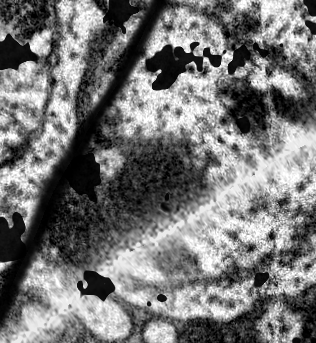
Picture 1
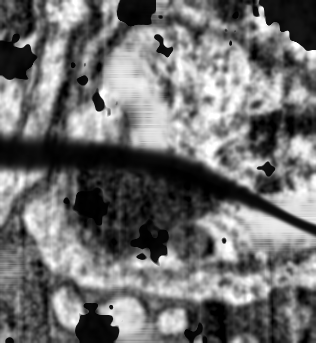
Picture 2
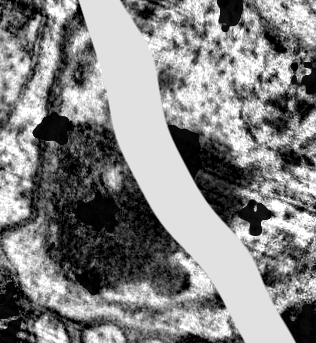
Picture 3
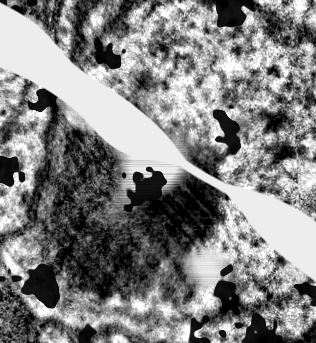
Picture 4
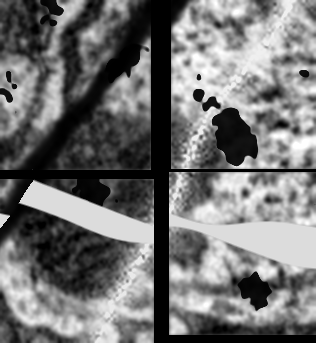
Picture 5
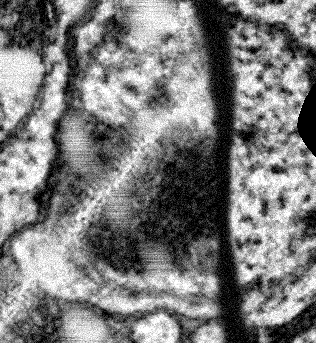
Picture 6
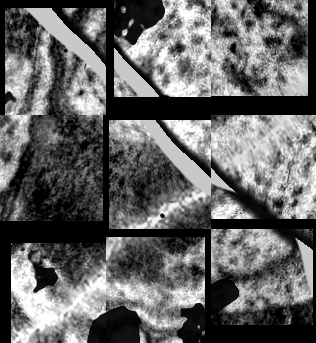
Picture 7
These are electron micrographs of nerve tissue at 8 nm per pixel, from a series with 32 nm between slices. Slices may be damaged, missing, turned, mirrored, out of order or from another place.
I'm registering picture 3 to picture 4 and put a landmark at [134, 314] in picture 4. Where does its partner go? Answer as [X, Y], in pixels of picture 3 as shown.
[127, 307]

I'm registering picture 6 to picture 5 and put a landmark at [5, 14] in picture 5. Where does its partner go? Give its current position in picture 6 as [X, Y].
[18, 8]

